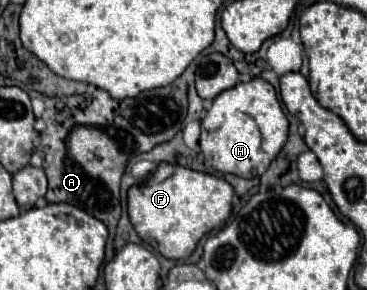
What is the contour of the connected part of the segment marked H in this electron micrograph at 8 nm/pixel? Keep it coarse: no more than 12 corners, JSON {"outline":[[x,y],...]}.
{"outline":[[261,77],[213,99],[205,163],[259,177],[289,137]]}

